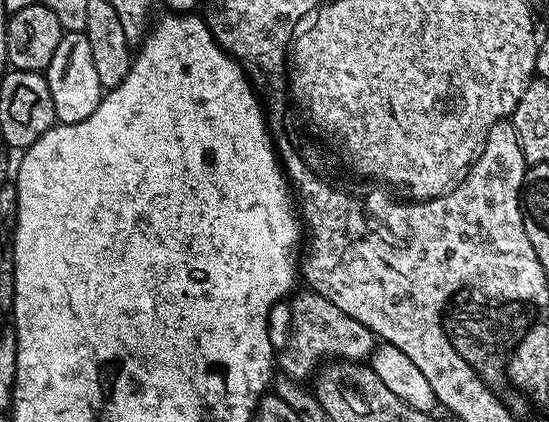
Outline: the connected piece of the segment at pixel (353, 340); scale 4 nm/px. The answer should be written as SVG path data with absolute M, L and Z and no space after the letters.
M304 289L304 292L293 294L290 302L292 302L292 336L288 339L288 351L292 355L328 355L324 357L331 357L336 361L364 361L369 358L373 352L373 348L376 347L378 340L375 335L372 334L371 329L366 325L362 325L362 321L354 321L354 317L348 316L346 313L342 313L342 309L338 309L338 305L334 305L334 301L326 301L326 297L322 297L319 293L311 289Z

